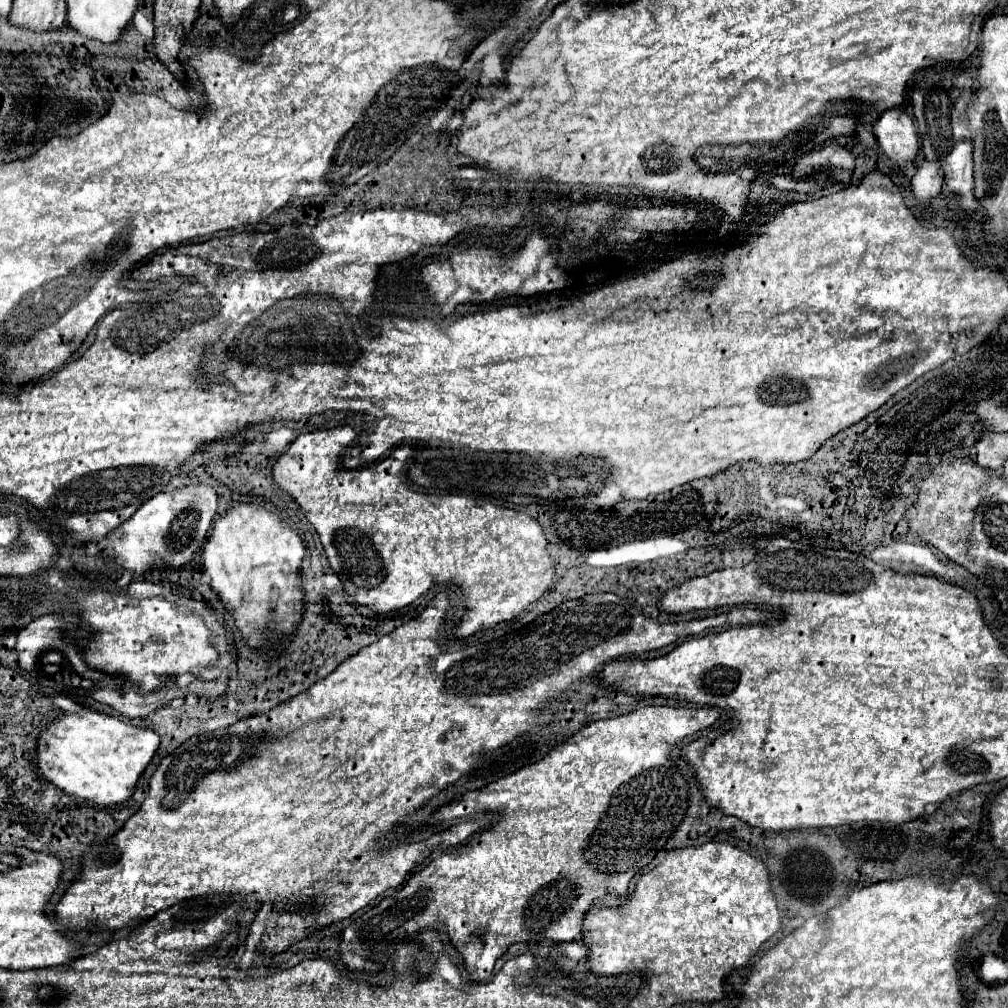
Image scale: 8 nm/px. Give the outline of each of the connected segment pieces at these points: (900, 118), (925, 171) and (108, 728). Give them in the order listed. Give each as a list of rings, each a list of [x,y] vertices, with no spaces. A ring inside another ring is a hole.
[[[888,109],[874,123],[882,151],[900,167],[912,167],[918,155],[918,135],[912,119],[900,109]]]
[[[924,161],[914,177],[912,177],[912,193],[916,195],[916,199],[922,203],[922,205],[930,205],[932,199],[940,193],[944,185],[944,179],[942,179],[942,169],[940,165],[936,165],[934,161]]]
[[[82,711],[56,719],[38,741],[38,767],[42,775],[68,795],[98,805],[116,805],[132,797],[136,783],[152,761],[160,737],[146,727],[134,727],[98,711]]]

